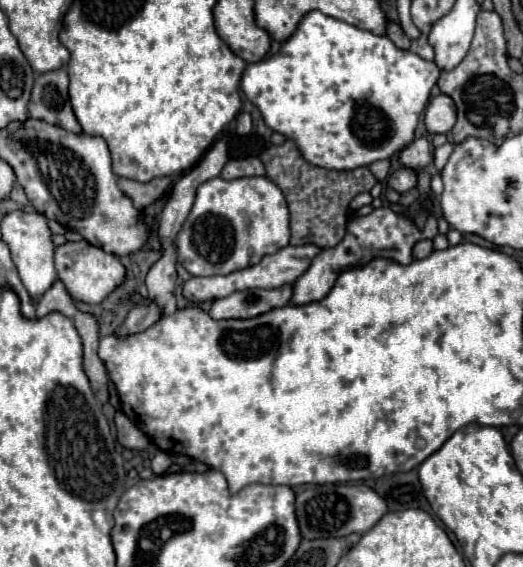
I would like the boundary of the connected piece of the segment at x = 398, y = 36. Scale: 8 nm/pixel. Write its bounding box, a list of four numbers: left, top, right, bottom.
[386,21,410,49]

